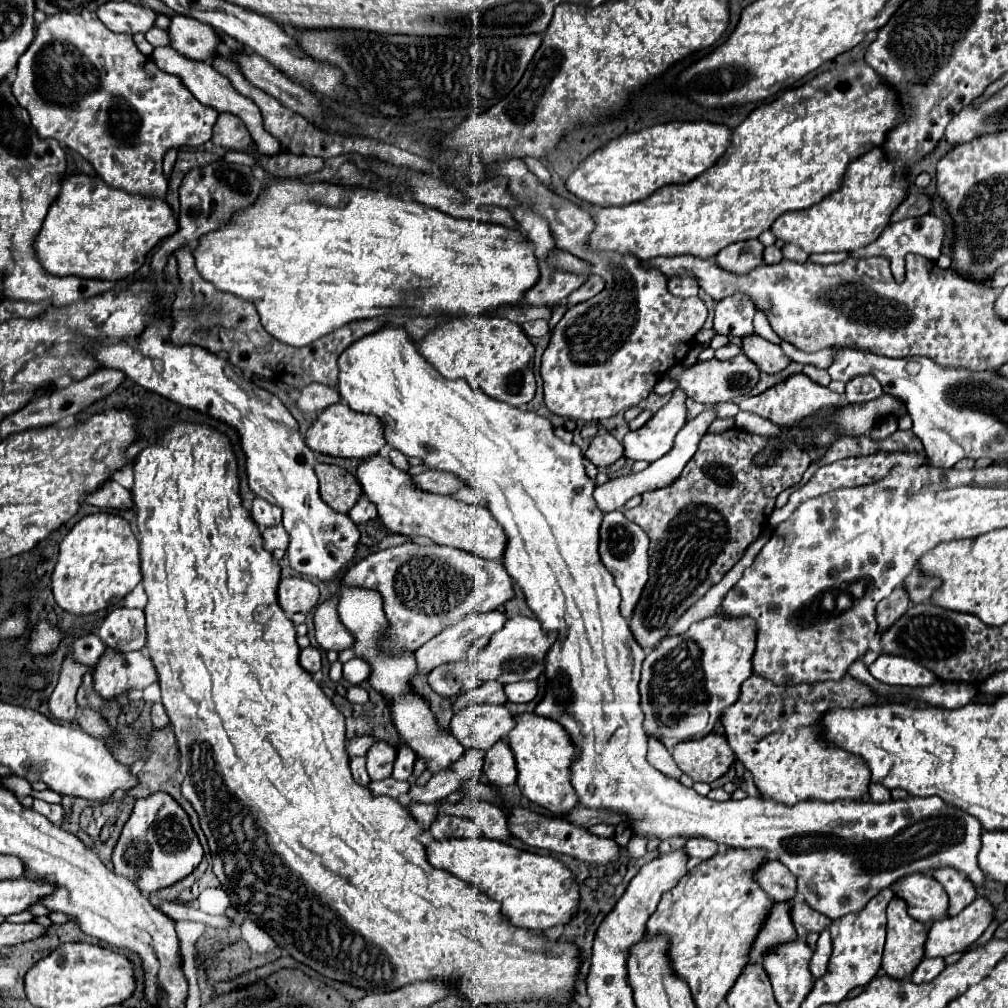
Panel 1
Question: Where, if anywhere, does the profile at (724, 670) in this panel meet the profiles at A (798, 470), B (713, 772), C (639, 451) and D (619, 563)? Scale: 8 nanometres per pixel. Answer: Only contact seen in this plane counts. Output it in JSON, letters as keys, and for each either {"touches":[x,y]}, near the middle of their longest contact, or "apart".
{"A":{"touches":[657,643]},"B":{"touches":[691,739]},"C":"apart","D":"apart"}

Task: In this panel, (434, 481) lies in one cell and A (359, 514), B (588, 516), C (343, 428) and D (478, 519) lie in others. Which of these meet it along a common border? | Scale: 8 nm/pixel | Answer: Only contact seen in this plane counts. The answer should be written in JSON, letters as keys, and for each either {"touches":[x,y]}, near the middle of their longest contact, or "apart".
{"A":"apart","B":{"touches":[450,472]},"C":"apart","D":{"touches":[429,491]}}

